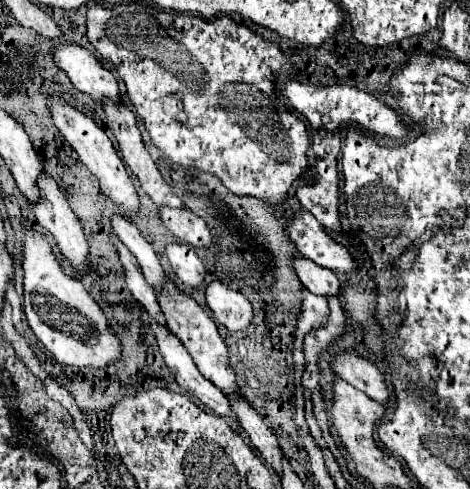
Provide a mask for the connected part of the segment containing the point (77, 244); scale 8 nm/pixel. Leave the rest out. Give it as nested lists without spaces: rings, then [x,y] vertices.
[[[43,170],[41,172],[41,176],[37,178],[37,188],[39,188],[39,198],[37,198],[37,202],[29,202],[29,206],[31,206],[31,212],[35,214],[35,218],[37,218],[37,222],[57,240],[57,244],[59,244],[59,248],[61,248],[61,252],[73,262],[73,272],[77,274],[79,270],[87,270],[87,252],[89,252],[89,246],[87,246],[87,240],[85,240],[85,234],[83,234],[83,228],[81,228],[81,224],[79,224],[79,220],[77,220],[77,216],[73,214],[73,210],[69,208],[69,202],[67,202],[67,198],[63,196],[63,192],[59,190],[59,186],[57,186],[57,182]]]

